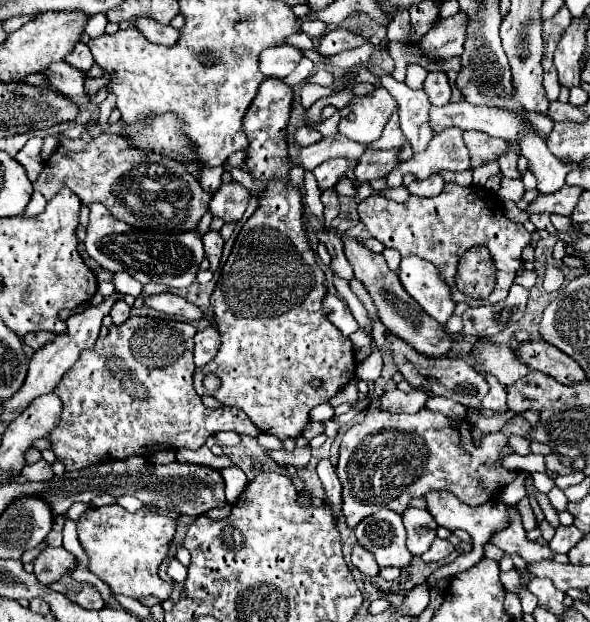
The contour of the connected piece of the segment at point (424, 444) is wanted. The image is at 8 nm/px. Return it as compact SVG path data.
M373 396L371 406L365 410L365 418L347 430L339 450L337 476L343 484L343 512L347 524L355 528L367 514L373 514L379 508L403 512L409 506L411 498L421 498L431 490L451 492L469 506L491 502L507 484L511 484L519 476L517 470L503 468L501 450L509 444L511 436L527 436L529 432L531 424L523 416L513 416L501 430L485 434L481 442L475 444L469 430L469 422L465 418L453 420L441 412L431 412L427 408L419 410L417 414L393 414L381 410L379 398Z

